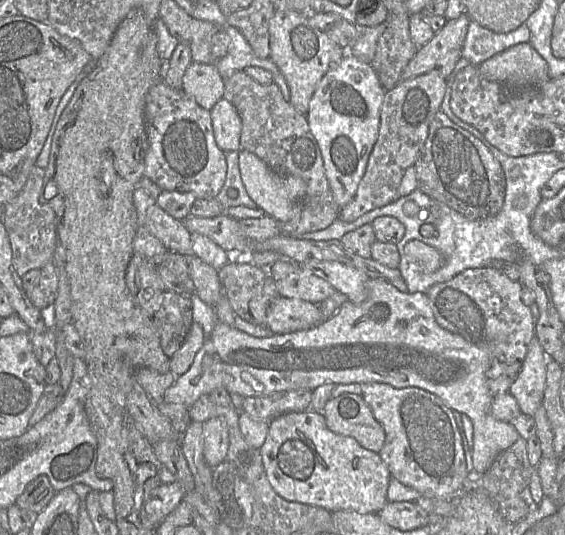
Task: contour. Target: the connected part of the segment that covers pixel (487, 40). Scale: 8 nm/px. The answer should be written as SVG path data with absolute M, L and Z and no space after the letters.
M471 20L461 49L461 56L478 66L490 57L518 43L529 42L530 30L525 23L508 33L496 33Z

